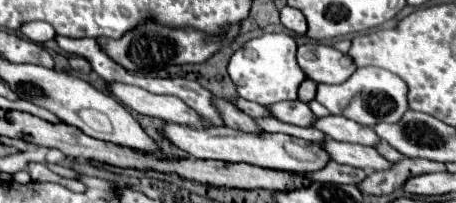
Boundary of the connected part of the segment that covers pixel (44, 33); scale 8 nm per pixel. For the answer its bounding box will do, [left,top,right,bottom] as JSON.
[21,21,55,43]

